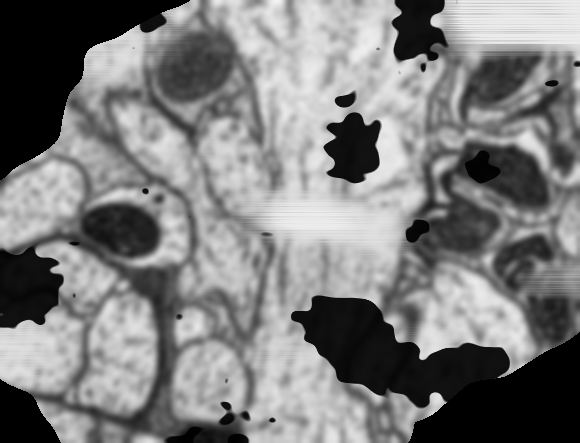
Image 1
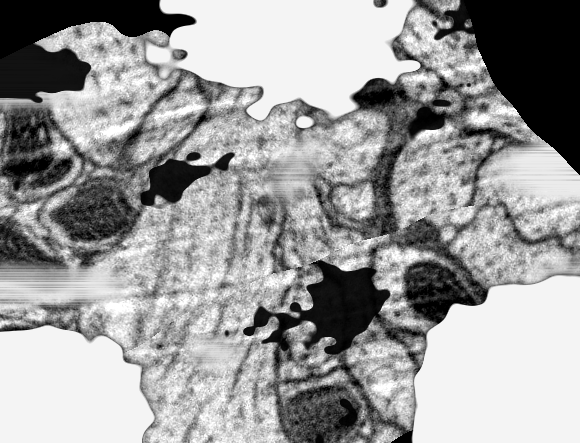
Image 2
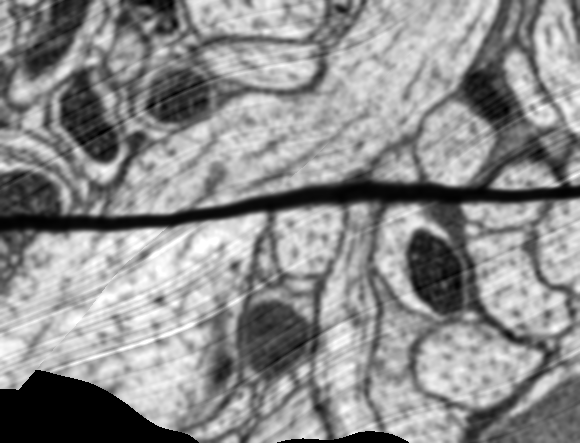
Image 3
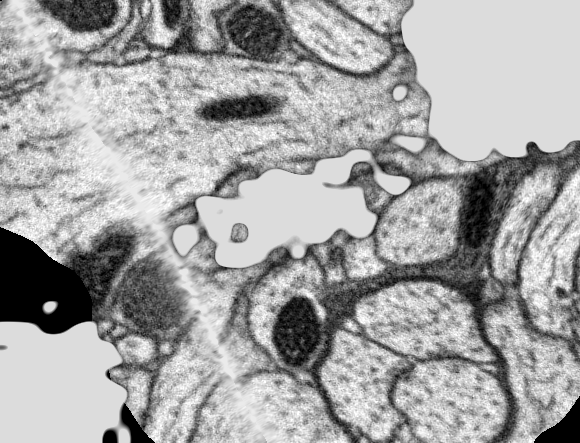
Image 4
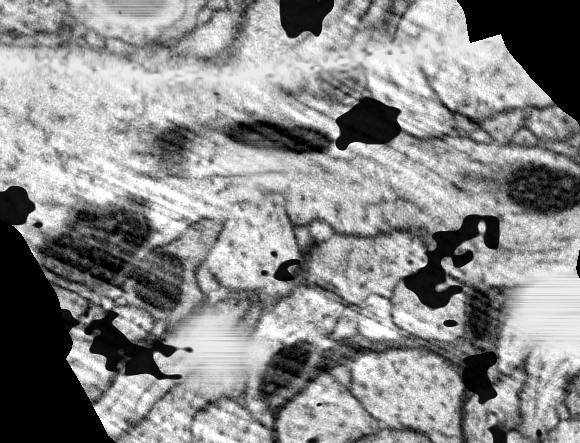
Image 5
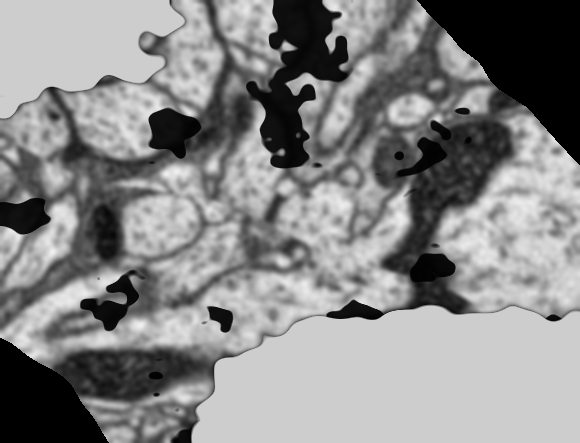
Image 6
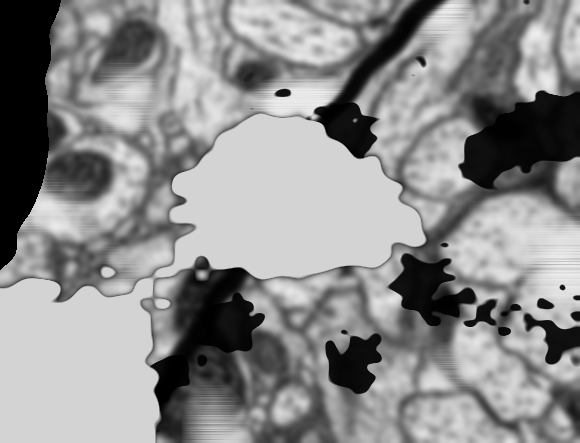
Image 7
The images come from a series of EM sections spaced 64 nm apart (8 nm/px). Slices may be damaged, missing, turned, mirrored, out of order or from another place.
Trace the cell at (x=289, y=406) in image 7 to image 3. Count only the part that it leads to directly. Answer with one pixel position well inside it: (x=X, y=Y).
(x=279, y=390)

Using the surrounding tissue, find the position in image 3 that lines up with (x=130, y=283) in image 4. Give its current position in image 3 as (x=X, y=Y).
(x=250, y=333)

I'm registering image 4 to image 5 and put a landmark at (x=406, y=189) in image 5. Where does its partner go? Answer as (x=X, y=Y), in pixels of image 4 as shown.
(x=372, y=124)

